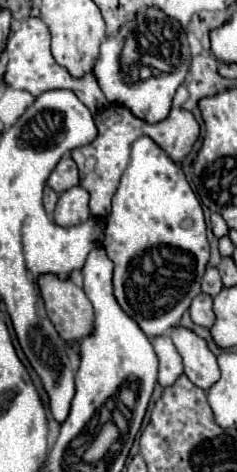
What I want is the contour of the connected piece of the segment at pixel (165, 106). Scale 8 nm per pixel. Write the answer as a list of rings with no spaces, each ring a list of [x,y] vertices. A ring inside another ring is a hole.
[[[163,16],[159,18],[159,26],[161,26],[159,32],[149,30],[155,34],[147,36],[149,38],[147,48],[139,46],[139,58],[135,58],[129,68],[121,62],[127,34],[129,34],[127,28],[123,28],[117,36],[107,38],[101,44],[101,54],[99,54],[95,68],[93,68],[99,88],[103,90],[107,100],[113,104],[127,106],[135,114],[135,118],[145,120],[145,122],[161,122],[163,118],[167,118],[167,114],[171,110],[173,96],[175,96],[177,88],[183,84],[183,80],[189,72],[189,64],[191,64],[191,52],[189,52],[185,32],[177,24],[167,22]],[[163,30],[167,30],[171,34],[165,36]]]

